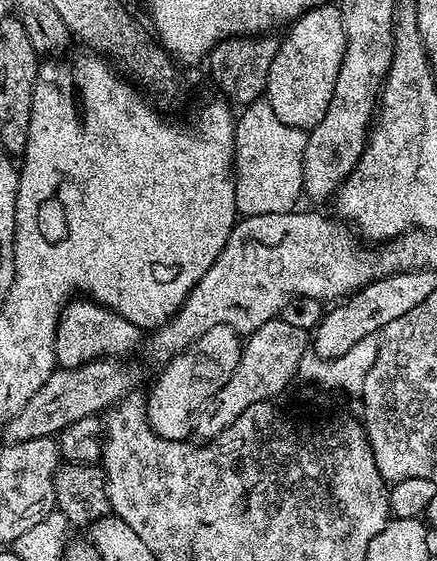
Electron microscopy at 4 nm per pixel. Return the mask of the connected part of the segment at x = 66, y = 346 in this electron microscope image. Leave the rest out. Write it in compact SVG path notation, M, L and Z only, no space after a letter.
M85 296L75 297L73 300L67 302L66 307L62 309L61 314L58 316L58 327L56 328L56 340L54 341L54 361L57 363L59 367L63 370L71 370L72 368L76 368L77 366L82 366L85 362L96 362L102 359L110 360L115 356L122 356L118 354L130 354L134 349L137 348L138 345L143 345L144 342L144 334L142 338L143 331L136 324L132 324L128 320L124 320L124 316L120 316L116 312L112 312L107 308L107 306L102 306L99 302L93 301Z

